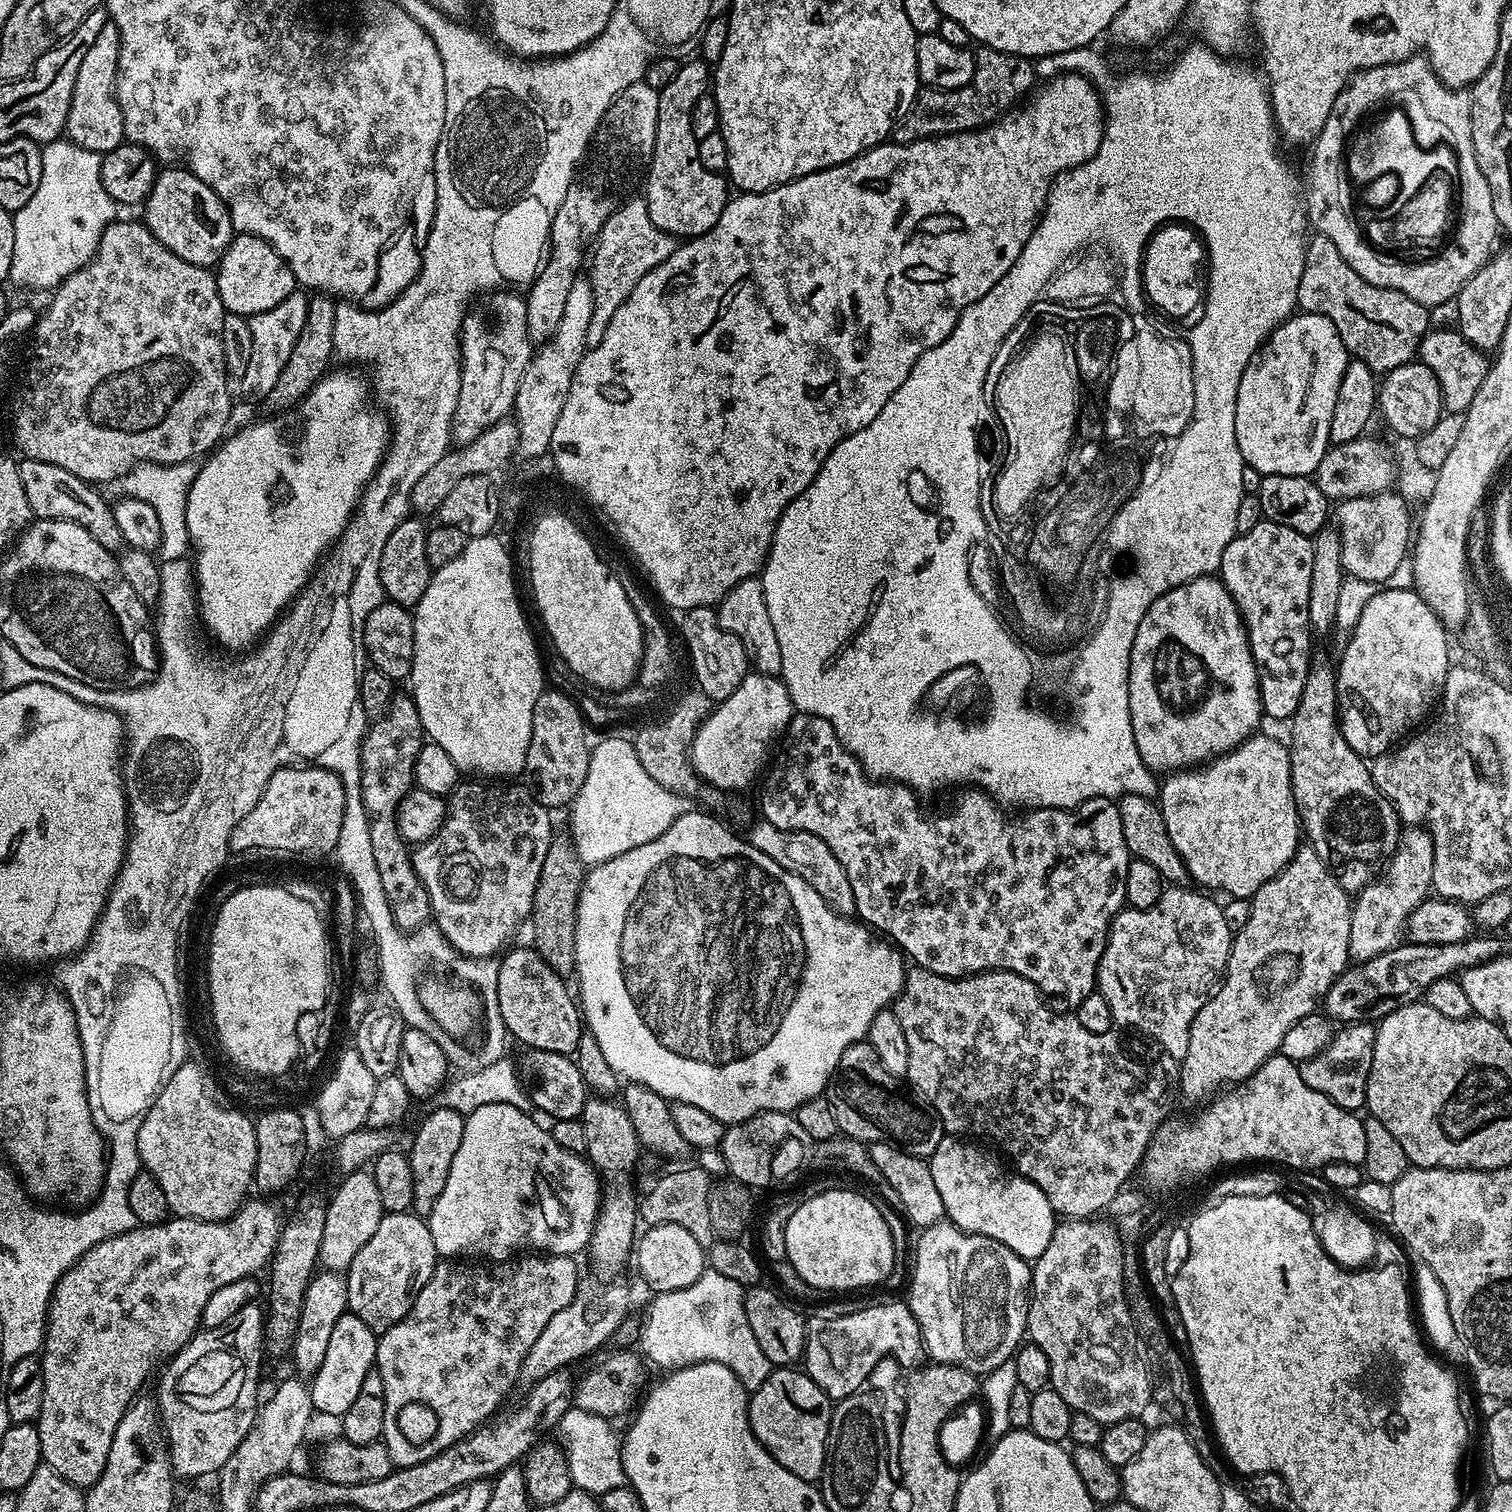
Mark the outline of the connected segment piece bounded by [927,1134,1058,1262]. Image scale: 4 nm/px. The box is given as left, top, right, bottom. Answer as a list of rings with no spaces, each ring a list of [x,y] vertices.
[[[945,1134],[942,1142],[938,1142],[934,1154],[927,1157],[930,1174],[934,1174],[934,1186],[938,1186],[938,1194],[942,1194],[944,1215],[963,1232],[994,1238],[996,1244],[1010,1246],[1010,1250],[1014,1250],[1014,1254],[1018,1254],[1023,1260],[1035,1262],[1042,1250],[1050,1246],[1050,1238],[1058,1223],[1056,1211],[1050,1206],[1046,1194],[1042,1194],[1042,1190],[1034,1186],[1034,1182],[1027,1180],[1009,1165],[1008,1169],[999,1155],[991,1156],[986,1149],[979,1148],[976,1144],[979,1143],[956,1134]]]

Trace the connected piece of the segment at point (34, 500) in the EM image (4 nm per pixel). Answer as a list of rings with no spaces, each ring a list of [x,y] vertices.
[[[24,458],[19,461],[19,465],[22,490],[26,490],[26,502],[30,502],[30,510],[35,519],[74,522],[82,526],[82,530],[87,530],[90,538],[95,538],[113,554],[119,553],[125,547],[122,530],[118,530],[118,522],[114,522],[112,504],[104,501],[89,481],[78,478],[70,474],[70,470],[62,470],[62,466],[54,466],[50,462]]]

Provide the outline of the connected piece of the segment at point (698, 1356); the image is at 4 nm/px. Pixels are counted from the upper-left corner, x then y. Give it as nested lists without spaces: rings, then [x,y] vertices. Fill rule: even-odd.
[[[706,1270],[698,1282],[682,1290],[655,1293],[639,1334],[638,1348],[643,1359],[653,1360],[658,1367],[664,1368],[660,1370],[685,1368],[698,1362],[718,1362],[734,1370],[744,1388],[755,1390],[762,1386],[774,1365],[762,1354],[750,1330],[750,1322],[746,1322],[745,1291],[745,1285],[734,1282],[734,1278]]]

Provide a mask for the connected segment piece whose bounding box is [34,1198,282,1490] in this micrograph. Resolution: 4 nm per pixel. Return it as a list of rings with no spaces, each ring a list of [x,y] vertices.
[[[249,1198],[244,1201],[244,1204],[240,1209],[235,1212],[234,1215],[229,1218],[229,1220],[194,1220],[190,1216],[176,1216],[175,1218],[169,1218],[162,1224],[146,1224],[143,1226],[137,1226],[131,1228],[129,1232],[123,1232],[117,1236],[111,1236],[109,1240],[103,1240],[98,1242],[94,1247],[86,1253],[83,1258],[77,1264],[75,1264],[65,1276],[62,1277],[60,1281],[56,1283],[56,1289],[52,1295],[52,1301],[48,1307],[48,1327],[44,1330],[44,1347],[42,1349],[42,1355],[39,1357],[40,1365],[42,1366],[42,1410],[40,1411],[40,1417],[34,1421],[36,1429],[38,1430],[38,1438],[42,1442],[42,1460],[47,1467],[53,1468],[62,1478],[66,1478],[66,1482],[70,1482],[76,1488],[81,1490],[87,1490],[92,1487],[94,1482],[98,1482],[98,1478],[102,1478],[102,1470],[106,1470],[106,1458],[110,1458],[110,1442],[114,1442],[114,1432],[118,1430],[118,1424],[122,1422],[122,1418],[128,1413],[128,1408],[131,1406],[133,1400],[137,1399],[141,1395],[144,1383],[148,1380],[148,1375],[156,1368],[156,1363],[159,1360],[167,1361],[172,1358],[177,1352],[183,1350],[189,1342],[191,1342],[193,1336],[196,1335],[198,1329],[201,1327],[200,1319],[202,1318],[202,1310],[206,1310],[206,1302],[210,1302],[210,1294],[214,1294],[214,1290],[222,1290],[222,1286],[230,1286],[230,1282],[238,1282],[242,1278],[247,1276],[255,1277],[257,1275],[256,1271],[263,1269],[265,1265],[271,1261],[274,1250],[276,1249],[276,1243],[280,1237],[280,1230],[282,1227],[282,1212],[275,1208],[271,1204],[271,1199],[268,1198],[256,1198],[260,1200],[255,1200],[255,1198]]]

